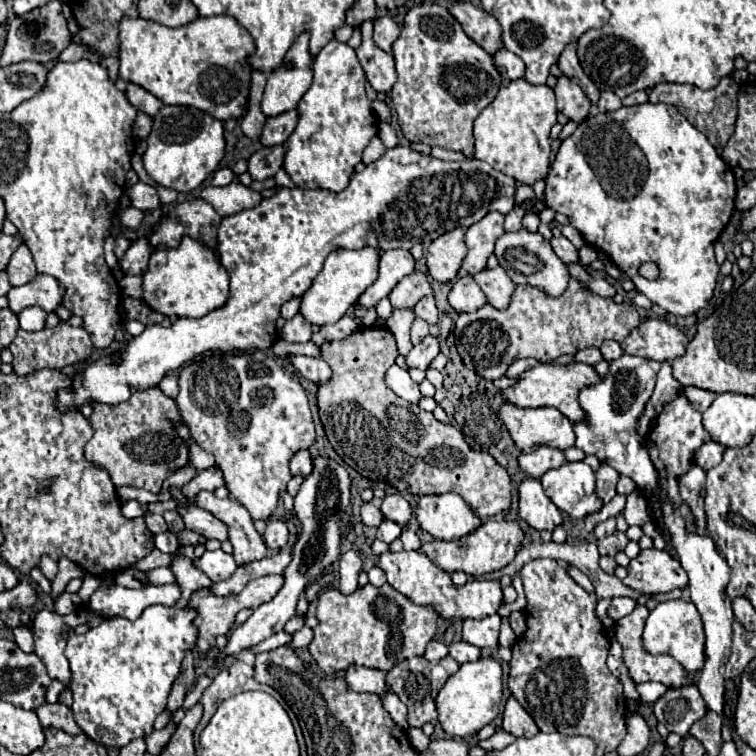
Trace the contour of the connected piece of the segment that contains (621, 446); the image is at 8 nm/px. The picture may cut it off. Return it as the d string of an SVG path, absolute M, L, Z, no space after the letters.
M622 355L612 361L610 373L602 383L580 391L578 401L586 411L586 421L574 425L576 447L586 455L596 455L600 461L606 461L606 465L612 465L618 473L632 477L644 491L656 487L656 469L652 469L652 461L648 461L648 449L644 449L644 439L636 433L636 423L654 391L660 365L658 361L632 355Z

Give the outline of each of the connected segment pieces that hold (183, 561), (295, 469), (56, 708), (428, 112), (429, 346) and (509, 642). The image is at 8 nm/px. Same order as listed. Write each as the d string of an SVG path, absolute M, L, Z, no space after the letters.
M176 557L170 569L174 571L178 585L182 587L182 597L178 599L178 603L176 603L176 605L172 605L172 607L176 607L176 609L180 609L180 607L184 607L184 605L186 605L188 597L192 595L192 591L214 585L214 583L212 583L204 573L200 573L198 569L194 569L194 567L192 567L192 563L190 563L190 559L188 559L188 557Z
M300 451L292 457L290 461L290 473L292 475L302 475L306 477L308 473L312 471L312 457L310 457L310 451Z
M46 703L40 709L36 709L36 715L42 723L42 727L56 727L56 729L64 729L66 733L82 733L80 727L76 725L70 707L66 707L64 703Z
M424 3L408 11L402 33L394 43L392 55L396 61L398 81L390 91L390 99L398 113L398 125L402 129L402 135L408 141L420 141L430 147L460 151L466 157L474 157L474 135L472 135L474 119L480 115L484 107L488 107L494 101L502 85L492 55L488 55L480 45L476 45L464 33L462 25L452 17L452 13L438 3Z
M428 335L420 345L416 345L408 355L406 355L406 367L412 369L428 369L428 365L432 363L432 359L440 353L440 345L438 339Z
M508 617L502 619L502 627L500 627L500 645L502 647L512 647L516 643L516 635L508 623Z

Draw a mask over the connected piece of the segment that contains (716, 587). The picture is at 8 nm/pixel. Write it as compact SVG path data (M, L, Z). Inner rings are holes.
M664 503L662 509L664 509L662 527L672 533L672 539L674 539L682 569L690 577L692 603L696 605L696 609L698 609L698 613L702 617L704 633L706 633L706 645L704 645L704 655L706 657L704 657L704 667L702 667L702 671L700 671L700 675L696 679L696 687L700 689L708 709L712 709L716 713L722 713L722 707L724 707L724 667L726 667L726 661L730 657L732 621L734 621L730 599L726 595L730 569L728 569L728 563L720 557L720 553L716 553L714 543L712 543L710 537L700 535L700 533L686 533L684 521L680 521L680 517L676 517L670 503Z

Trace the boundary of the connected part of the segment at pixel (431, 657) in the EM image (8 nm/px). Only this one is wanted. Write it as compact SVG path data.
M430 641L428 647L426 647L426 653L424 653L424 657L428 661L438 661L438 659L442 659L446 655L448 655L448 647L442 641Z

